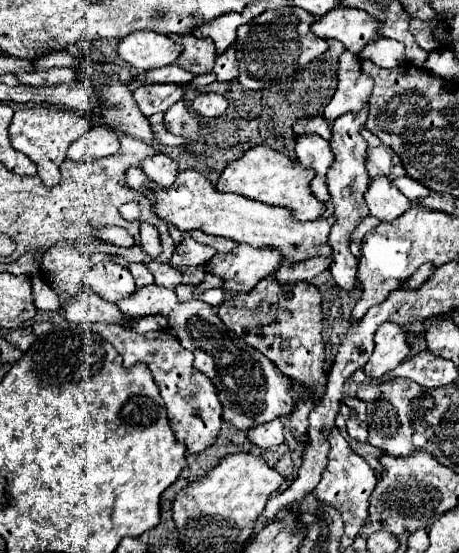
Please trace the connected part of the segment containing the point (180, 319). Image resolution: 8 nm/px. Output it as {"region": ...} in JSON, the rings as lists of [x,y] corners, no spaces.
{"region":[[[148,285],[136,291],[132,299],[124,299],[124,303],[116,303],[124,315],[132,317],[148,317],[162,315],[168,319],[170,327],[178,327],[180,343],[186,349],[194,349],[194,367],[212,379],[218,389],[218,399],[222,403],[222,419],[234,425],[238,431],[250,431],[258,425],[274,421],[278,417],[286,417],[292,413],[294,397],[292,397],[292,381],[284,379],[280,371],[272,365],[272,361],[260,351],[248,347],[244,339],[238,339],[234,331],[230,331],[218,315],[214,315],[212,307],[200,299],[178,301],[174,289]]]}

